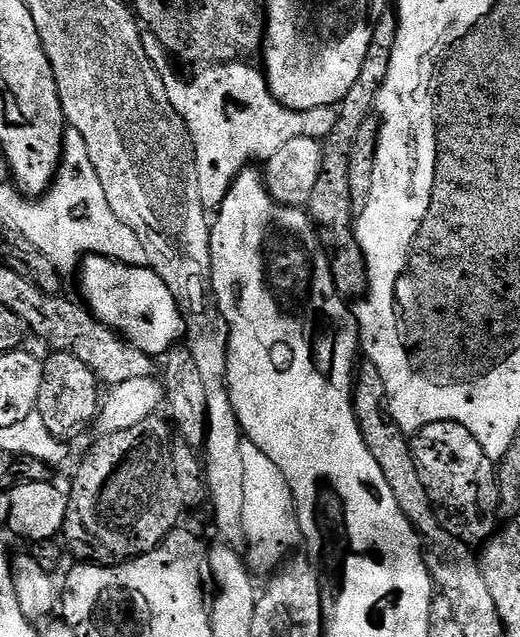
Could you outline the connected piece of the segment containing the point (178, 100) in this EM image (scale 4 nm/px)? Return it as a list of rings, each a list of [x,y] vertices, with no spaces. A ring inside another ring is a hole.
[[[246,61],[215,64],[204,70],[207,71],[197,75],[192,82],[182,82],[169,72],[163,74],[163,79],[173,108],[177,108],[177,112],[185,120],[191,139],[195,142],[195,159],[199,162],[201,175],[201,196],[205,200],[222,200],[231,191],[235,177],[248,169],[254,163],[251,162],[254,158],[272,158],[279,149],[285,148],[285,144],[289,144],[289,140],[304,137],[305,113],[290,110],[288,106],[280,104],[269,88],[266,73],[259,68],[254,70]]]

